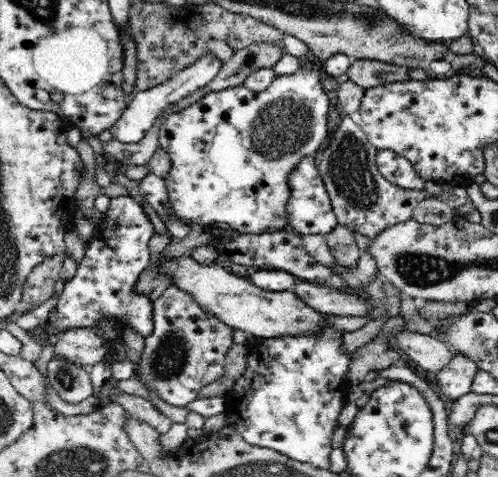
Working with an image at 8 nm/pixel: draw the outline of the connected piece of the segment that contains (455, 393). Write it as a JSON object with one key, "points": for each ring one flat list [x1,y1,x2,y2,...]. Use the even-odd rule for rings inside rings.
{"points":[[454,353,451,361,434,376,442,393,452,402,471,392,478,368,468,357]]}

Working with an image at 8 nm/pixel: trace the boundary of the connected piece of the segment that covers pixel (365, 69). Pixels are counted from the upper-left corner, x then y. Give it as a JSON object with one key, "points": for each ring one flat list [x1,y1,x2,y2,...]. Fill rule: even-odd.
{"points":[[355,59,348,68,347,75,352,82,360,85,363,89,369,89,392,82,408,82,411,79,408,70,412,69,412,67,388,64,382,61]]}

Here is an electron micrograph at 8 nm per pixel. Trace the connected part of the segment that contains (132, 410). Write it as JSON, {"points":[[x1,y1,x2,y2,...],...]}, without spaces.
{"points":[[120,393,114,402,124,407,130,415,142,419,154,426,160,434,166,434,172,426,172,421,162,414,154,405,153,400,144,399,140,396]]}

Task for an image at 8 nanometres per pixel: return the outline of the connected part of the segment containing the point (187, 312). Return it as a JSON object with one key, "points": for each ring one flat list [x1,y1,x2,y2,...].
{"points":[[172,283,152,304,155,328,151,336,145,338,140,361,134,365,137,368,134,377,164,402,178,408,186,407,196,400,204,386,223,376,234,328,202,308,178,283]]}

